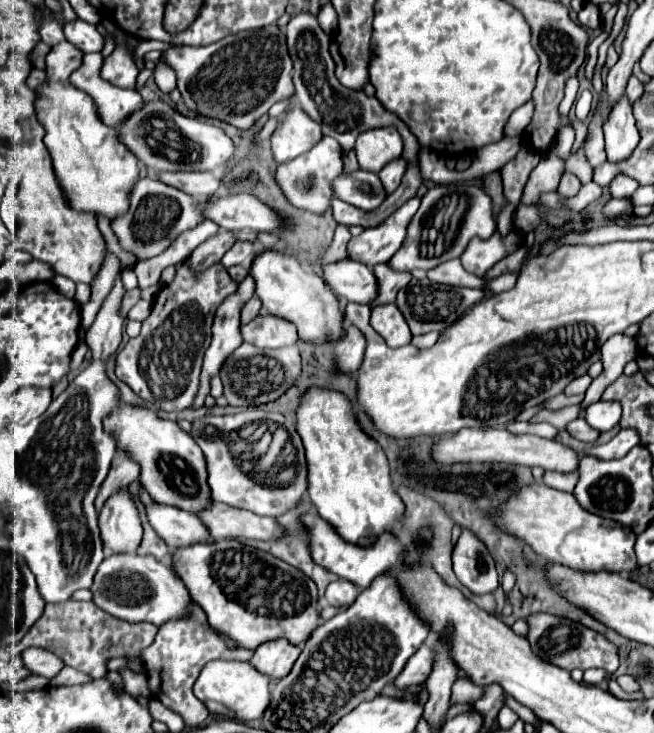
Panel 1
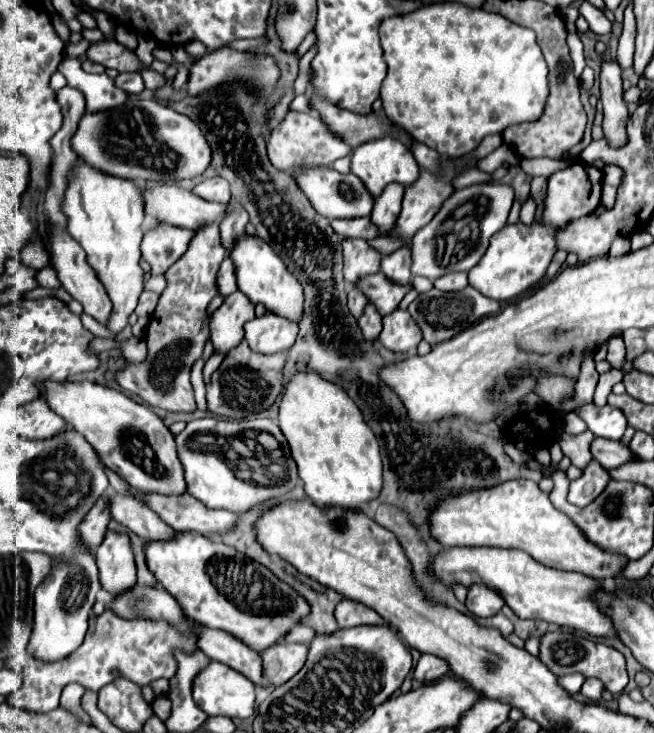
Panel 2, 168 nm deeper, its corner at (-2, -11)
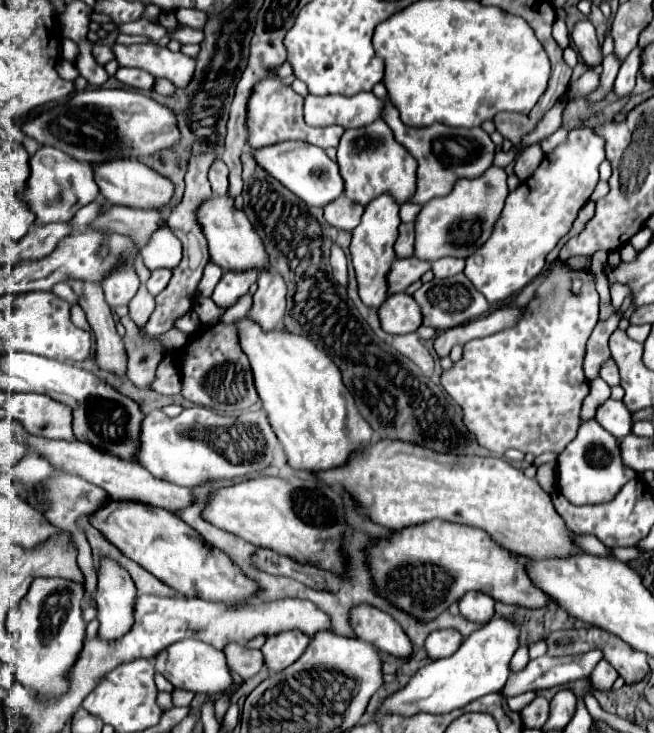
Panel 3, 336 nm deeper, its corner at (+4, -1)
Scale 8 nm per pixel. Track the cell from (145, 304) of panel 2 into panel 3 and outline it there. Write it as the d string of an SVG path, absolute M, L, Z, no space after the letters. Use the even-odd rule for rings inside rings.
M154 269L152 275L150 275L150 279L146 281L146 289L148 289L152 295L158 295L158 293L168 285L170 277L172 277L170 269Z

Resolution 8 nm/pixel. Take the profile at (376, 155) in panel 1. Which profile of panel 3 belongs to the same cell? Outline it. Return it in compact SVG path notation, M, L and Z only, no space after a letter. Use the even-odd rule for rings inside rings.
M384 121L360 129L348 129L338 145L338 165L344 177L344 195L358 205L368 205L374 197L390 193L400 205L410 199L416 191L416 159L394 139L392 129Z

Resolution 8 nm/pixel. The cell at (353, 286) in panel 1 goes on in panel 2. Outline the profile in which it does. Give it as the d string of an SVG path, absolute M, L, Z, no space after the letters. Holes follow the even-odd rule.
M378 271L374 275L362 277L358 287L360 287L360 291L364 291L364 295L368 295L368 299L372 303L376 303L376 307L382 315L388 315L392 309L398 309L404 295L412 289L412 281L408 285L392 283L388 277L384 277L382 271Z

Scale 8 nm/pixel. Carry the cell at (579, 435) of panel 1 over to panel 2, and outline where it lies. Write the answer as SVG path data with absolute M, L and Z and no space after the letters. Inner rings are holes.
M596 437L590 451L592 451L592 457L608 469L616 469L620 465L638 461L638 457L632 453L632 449L628 445L624 445L622 441Z

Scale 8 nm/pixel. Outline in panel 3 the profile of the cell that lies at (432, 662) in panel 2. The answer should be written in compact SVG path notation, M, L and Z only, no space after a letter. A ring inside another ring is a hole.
M442 629L442 631L430 633L424 647L430 659L442 659L442 657L452 655L460 643L462 643L462 635L458 631Z

